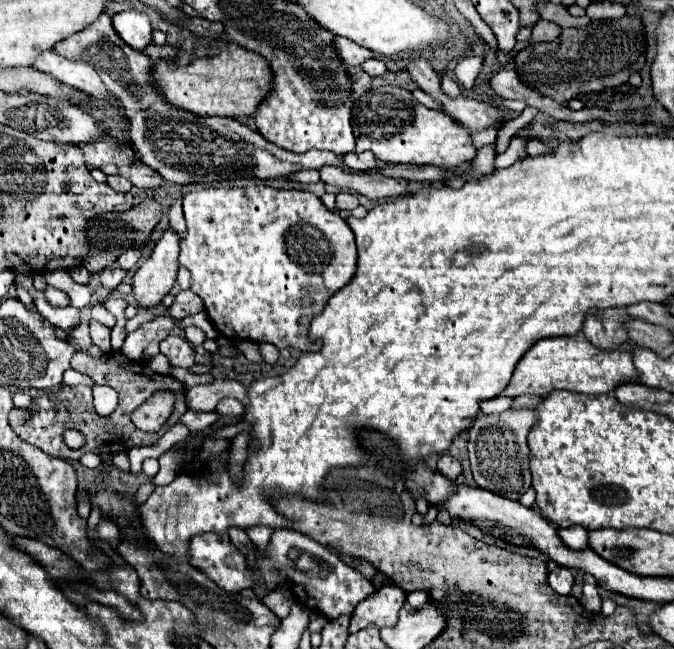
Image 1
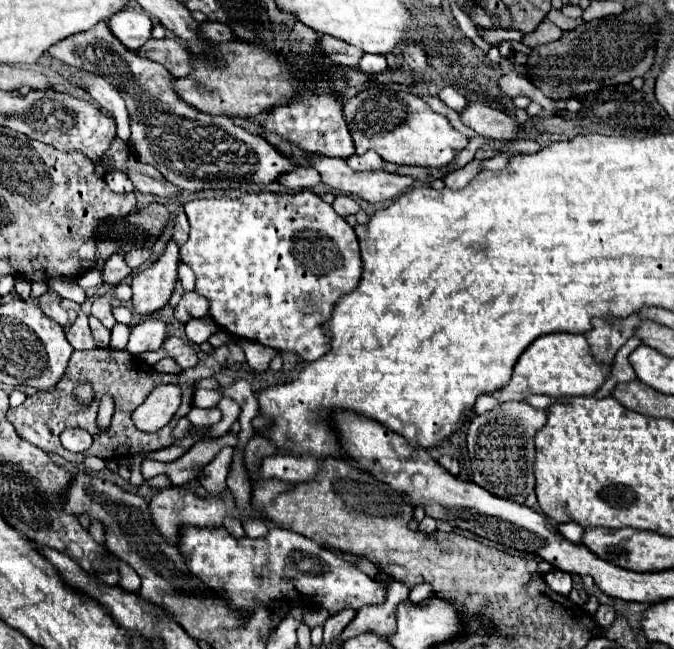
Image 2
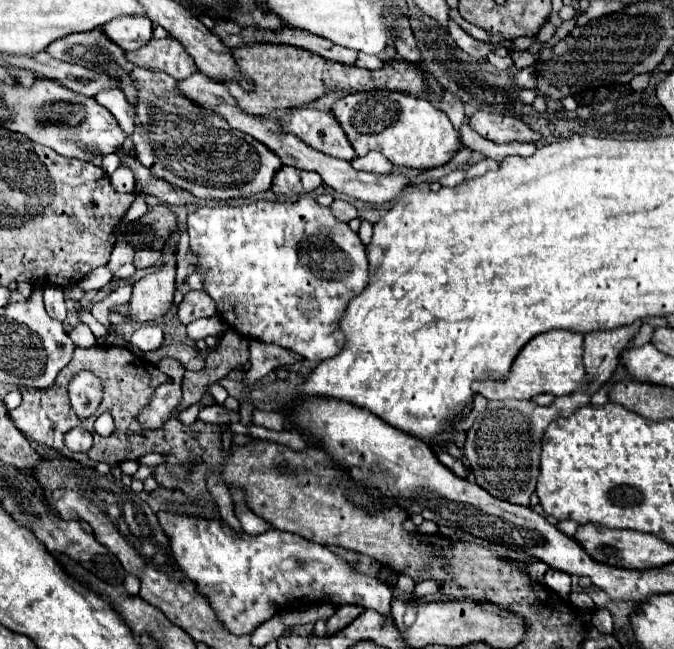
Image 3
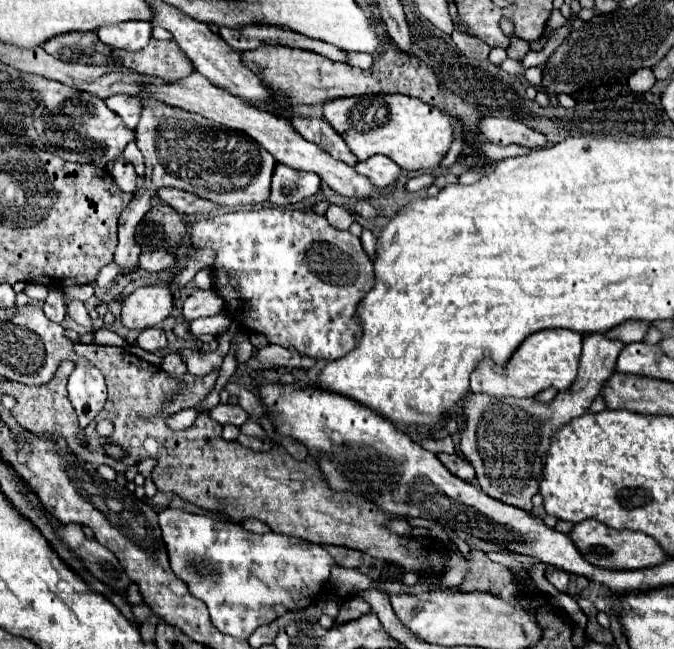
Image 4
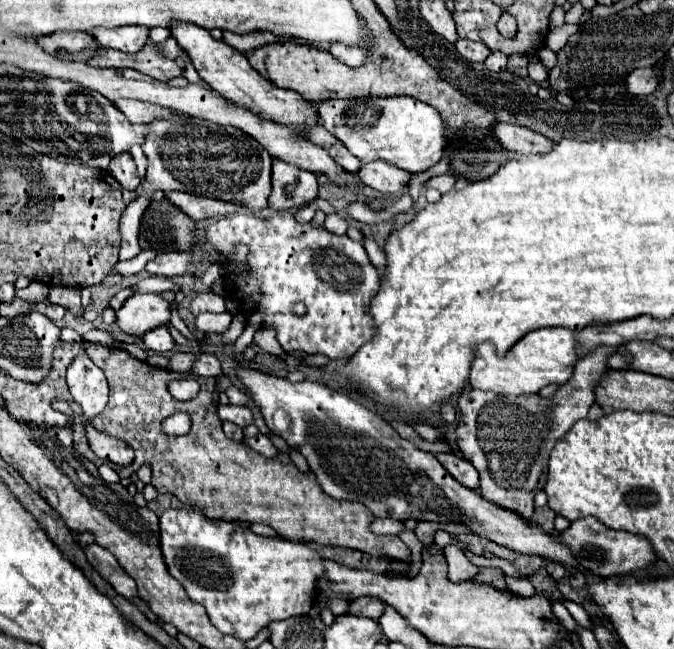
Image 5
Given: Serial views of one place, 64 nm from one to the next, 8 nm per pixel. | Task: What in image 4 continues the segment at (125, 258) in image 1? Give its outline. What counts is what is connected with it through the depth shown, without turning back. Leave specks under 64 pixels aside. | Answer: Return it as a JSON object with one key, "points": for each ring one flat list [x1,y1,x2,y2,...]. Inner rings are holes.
{"points":[[154,250,154,252,142,252,138,266,148,272,160,272,160,270,174,270,176,258,166,250]]}

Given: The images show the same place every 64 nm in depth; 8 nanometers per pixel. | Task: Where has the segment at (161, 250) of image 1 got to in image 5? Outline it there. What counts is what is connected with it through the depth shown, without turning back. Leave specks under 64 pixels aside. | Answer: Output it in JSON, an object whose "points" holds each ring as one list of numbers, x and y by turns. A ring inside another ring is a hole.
{"points":[[134,292,116,312,118,326,132,336,142,336,170,320,170,302,162,294]]}

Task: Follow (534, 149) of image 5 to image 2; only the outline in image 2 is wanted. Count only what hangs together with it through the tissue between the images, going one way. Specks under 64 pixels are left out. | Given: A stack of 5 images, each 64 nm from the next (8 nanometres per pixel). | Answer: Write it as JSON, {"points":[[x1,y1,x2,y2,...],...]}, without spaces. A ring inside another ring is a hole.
{"points":[[468,102,458,116,476,134,488,136,492,140,516,140,522,132,522,126,514,118,482,102]]}

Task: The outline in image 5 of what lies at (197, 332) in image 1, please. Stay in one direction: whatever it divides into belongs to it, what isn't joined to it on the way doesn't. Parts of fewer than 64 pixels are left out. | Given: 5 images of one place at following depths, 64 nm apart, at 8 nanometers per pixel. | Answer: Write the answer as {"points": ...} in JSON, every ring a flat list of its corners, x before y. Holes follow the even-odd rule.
{"points":[[230,312,222,314,200,314,196,318,196,330,202,334,222,334,232,322]]}

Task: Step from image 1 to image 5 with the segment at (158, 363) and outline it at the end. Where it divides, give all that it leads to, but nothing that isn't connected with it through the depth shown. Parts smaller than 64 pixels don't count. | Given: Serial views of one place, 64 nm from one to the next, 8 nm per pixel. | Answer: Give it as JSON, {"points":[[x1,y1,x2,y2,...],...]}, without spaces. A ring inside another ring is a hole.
{"points":[[174,354,170,358,168,370,172,370,172,372,188,372,192,368,192,362,194,362,194,354]]}

